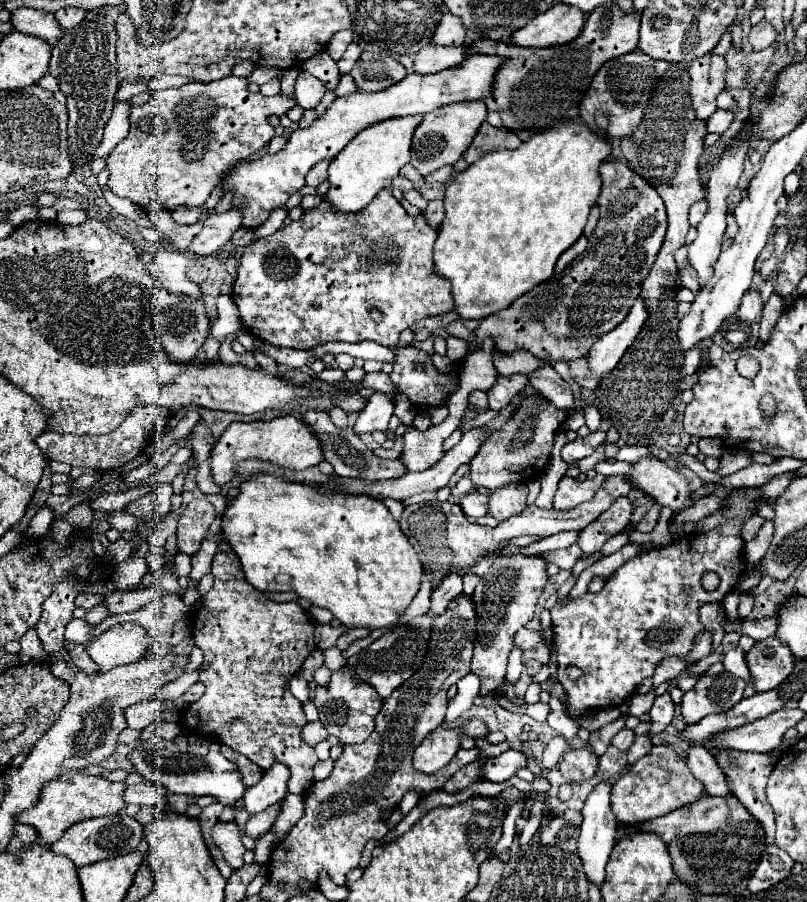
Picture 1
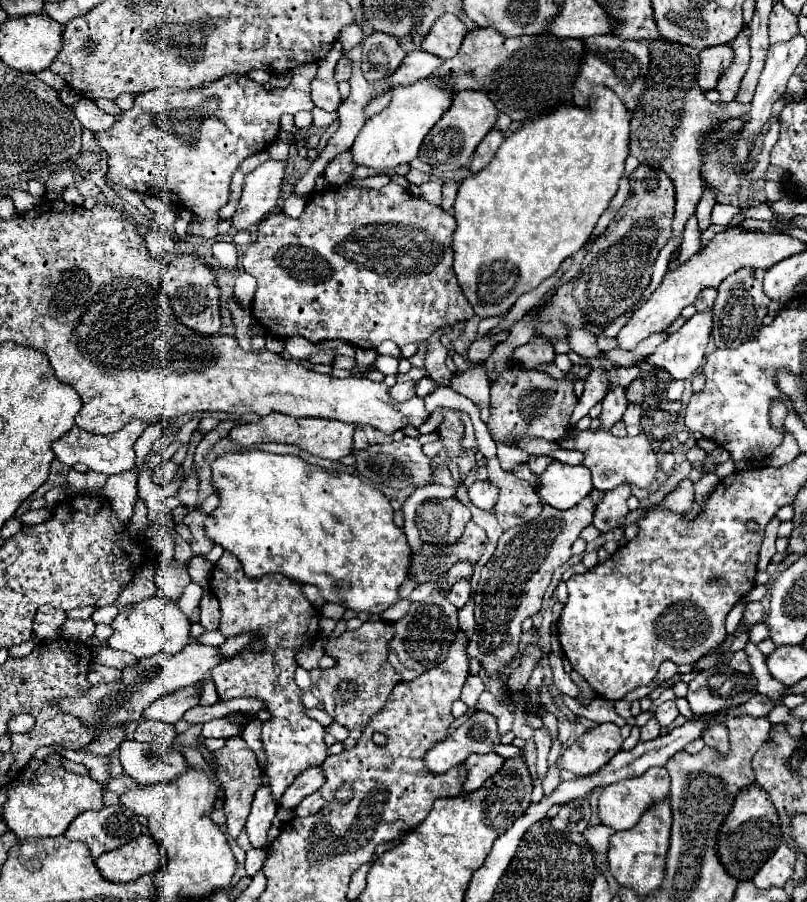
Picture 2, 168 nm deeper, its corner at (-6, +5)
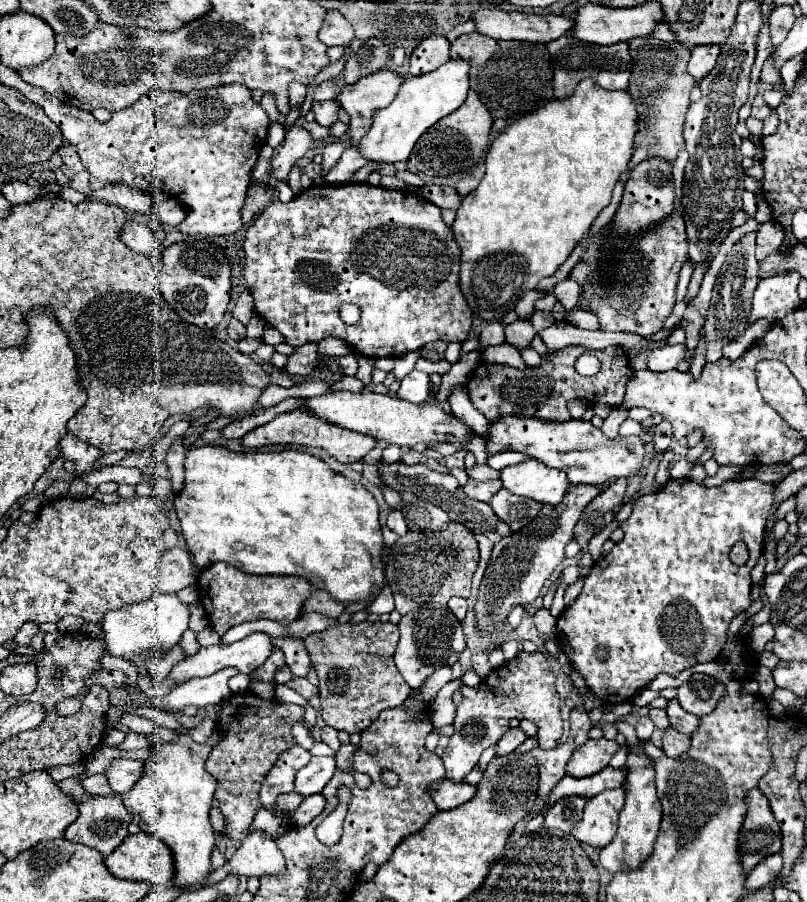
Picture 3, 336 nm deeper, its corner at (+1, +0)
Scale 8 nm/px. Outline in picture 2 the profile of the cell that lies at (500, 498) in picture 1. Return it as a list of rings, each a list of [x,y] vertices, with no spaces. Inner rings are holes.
[[[497,454],[487,456],[489,482],[499,486],[499,500],[493,508],[503,530],[525,524],[541,514],[541,500],[533,486],[525,480],[515,478],[511,472],[501,470]]]

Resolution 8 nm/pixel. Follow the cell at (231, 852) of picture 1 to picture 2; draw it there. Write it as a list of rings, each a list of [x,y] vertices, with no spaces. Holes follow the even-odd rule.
[[[243,738],[229,740],[221,750],[217,750],[213,754],[213,762],[215,762],[215,774],[223,786],[223,792],[225,792],[225,808],[223,810],[227,816],[227,832],[231,838],[237,838],[245,826],[253,796],[259,788],[261,769],[255,756],[253,756],[253,752],[251,752],[251,766],[249,766],[249,746]]]

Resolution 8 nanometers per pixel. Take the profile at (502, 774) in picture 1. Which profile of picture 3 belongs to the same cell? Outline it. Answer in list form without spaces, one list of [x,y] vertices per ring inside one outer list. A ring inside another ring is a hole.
[[[444,779],[442,783],[432,785],[430,793],[432,793],[432,799],[434,799],[436,807],[440,811],[446,811],[446,809],[454,809],[454,807],[460,807],[462,803],[470,801],[476,793],[476,785],[464,783],[464,781],[452,783],[452,781]]]

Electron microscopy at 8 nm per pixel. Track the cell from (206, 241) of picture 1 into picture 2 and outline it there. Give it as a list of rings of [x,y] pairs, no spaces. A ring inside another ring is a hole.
[[[267,160],[245,178],[239,208],[233,216],[235,230],[247,230],[249,226],[261,222],[263,216],[277,206],[283,178],[285,164],[277,160]]]

